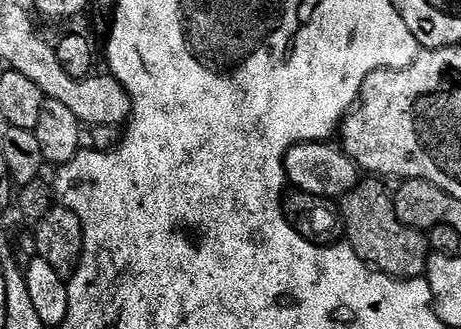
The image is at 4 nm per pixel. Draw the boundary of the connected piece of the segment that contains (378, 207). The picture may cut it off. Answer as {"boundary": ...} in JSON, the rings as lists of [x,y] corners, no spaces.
{"boundary":[[[361,179],[358,180],[357,186],[353,190],[340,198],[339,212],[347,244],[365,260],[366,265],[376,269],[379,273],[385,273],[389,277],[400,277],[402,279],[420,277],[429,265],[431,256],[428,239],[422,230],[407,227],[399,219],[399,215],[395,215],[393,199],[390,190],[385,190],[385,185],[386,182],[381,179]]]}

